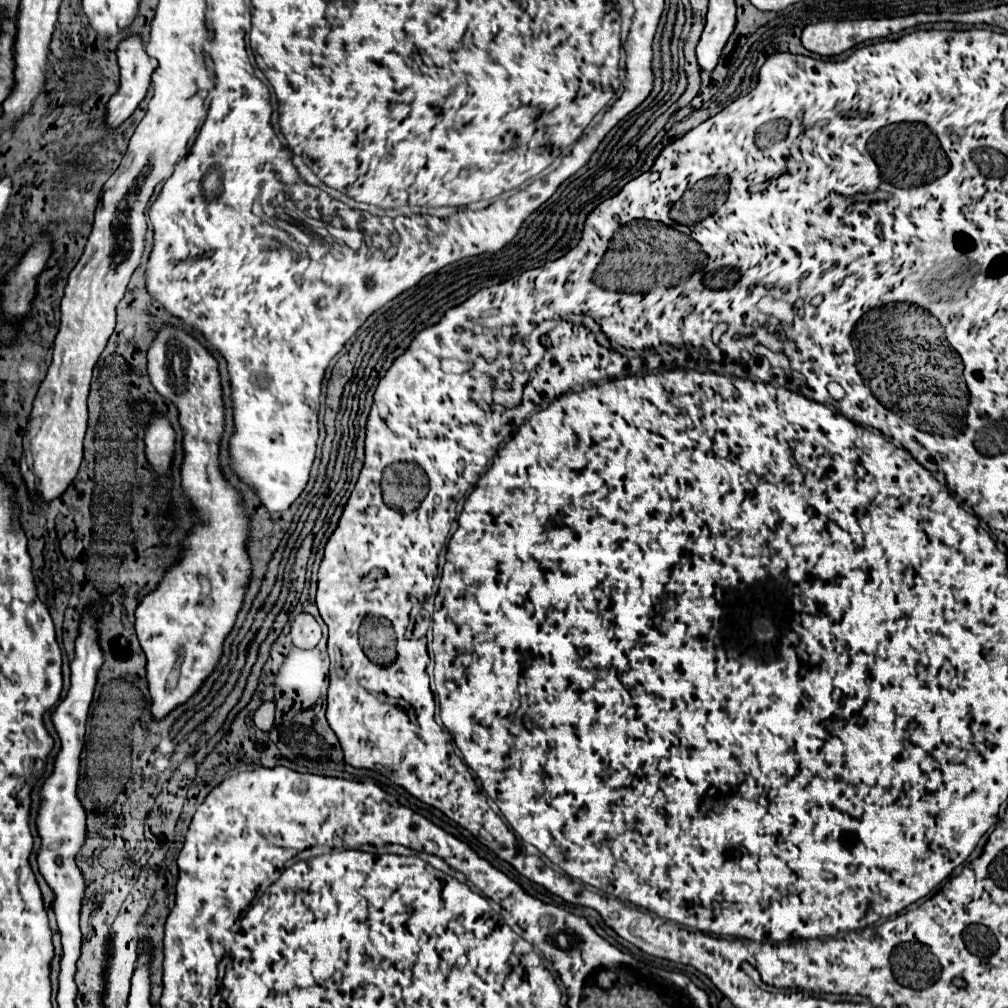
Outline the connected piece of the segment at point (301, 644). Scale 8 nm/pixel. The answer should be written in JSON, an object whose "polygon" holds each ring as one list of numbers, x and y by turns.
{"polygon":[[300,612,300,614,294,616,290,636,292,636,292,642,294,642,296,648,310,650,320,642,322,632,320,632,320,626,318,626,318,622,314,620,312,614]]}

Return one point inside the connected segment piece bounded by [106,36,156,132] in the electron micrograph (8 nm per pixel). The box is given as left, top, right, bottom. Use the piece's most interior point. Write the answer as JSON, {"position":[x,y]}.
{"position":[136,67]}

